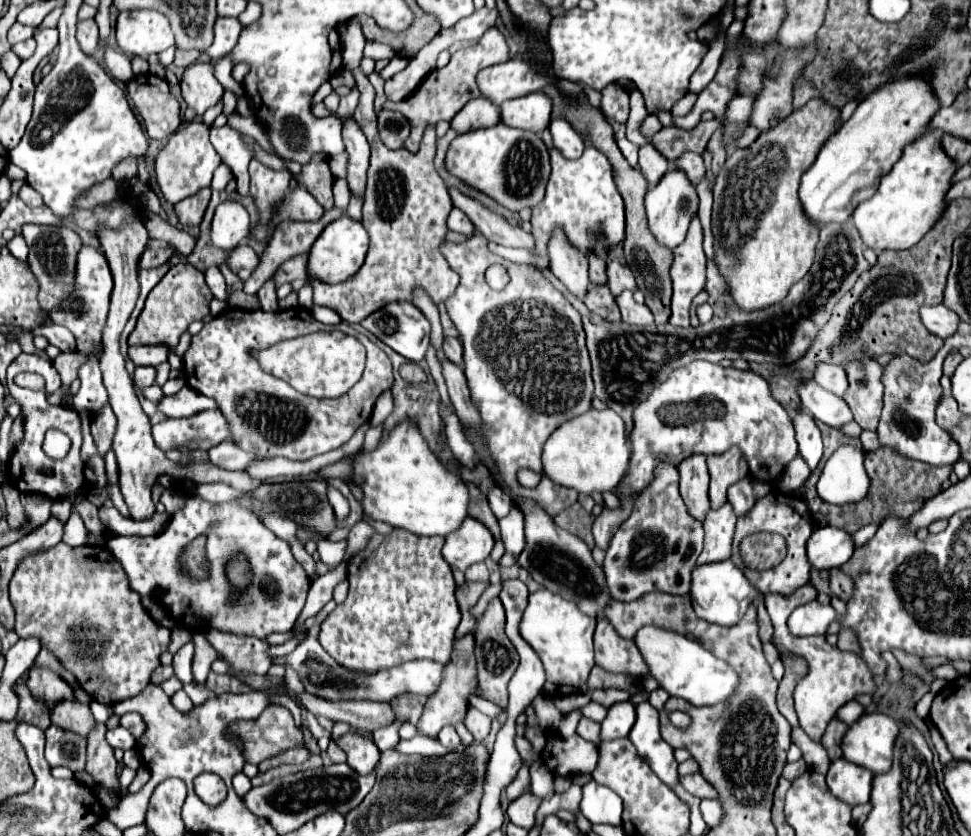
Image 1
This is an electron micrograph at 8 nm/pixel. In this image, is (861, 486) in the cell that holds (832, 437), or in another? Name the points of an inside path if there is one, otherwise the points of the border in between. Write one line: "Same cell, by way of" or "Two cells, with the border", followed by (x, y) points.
Two cells, with the border (828, 503), (817, 492), (816, 485), (819, 481), (819, 476), (825, 462), (828, 461), (836, 449), (852, 444)

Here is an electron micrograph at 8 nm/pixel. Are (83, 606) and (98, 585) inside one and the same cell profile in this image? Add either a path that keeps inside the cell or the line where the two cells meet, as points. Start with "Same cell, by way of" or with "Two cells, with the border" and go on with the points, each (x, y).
Same cell, by way of (92, 596)

